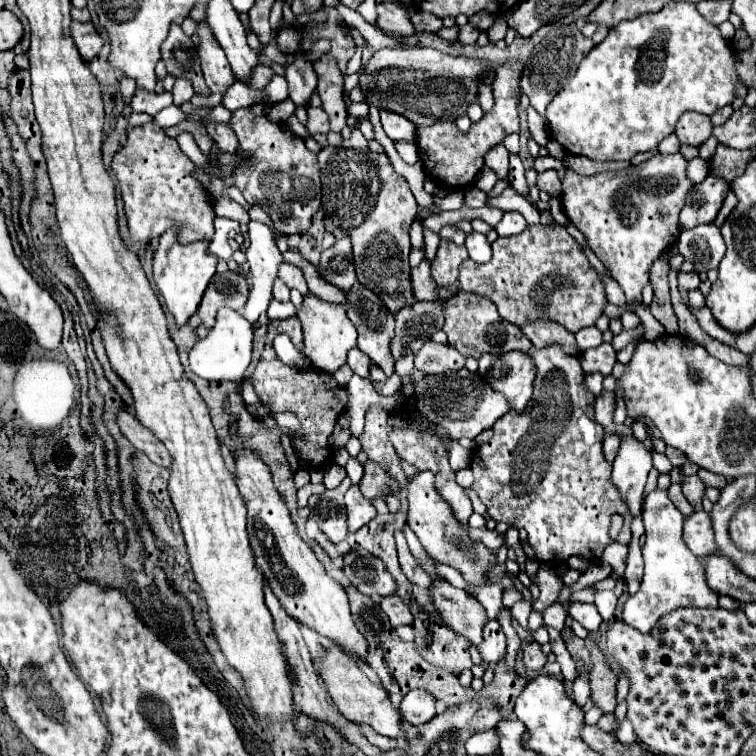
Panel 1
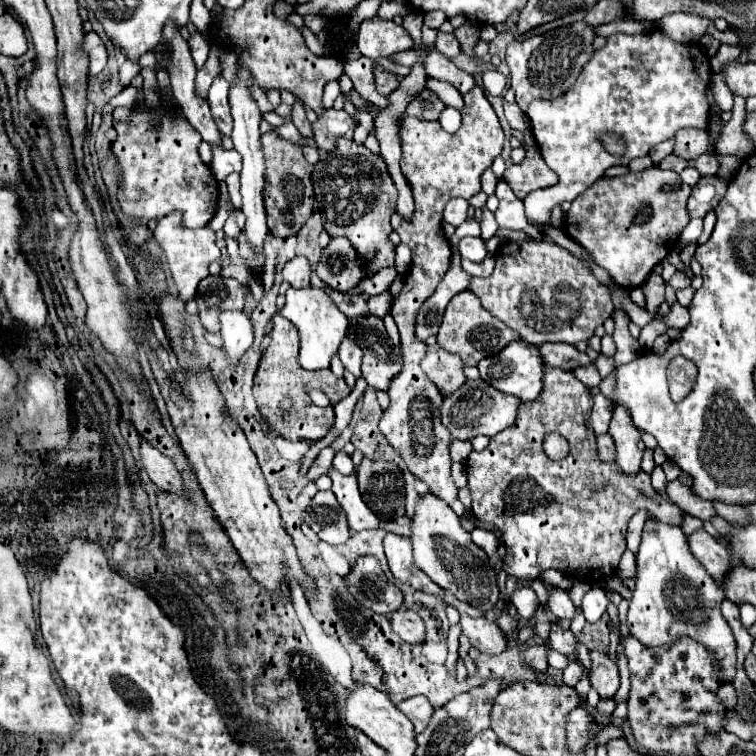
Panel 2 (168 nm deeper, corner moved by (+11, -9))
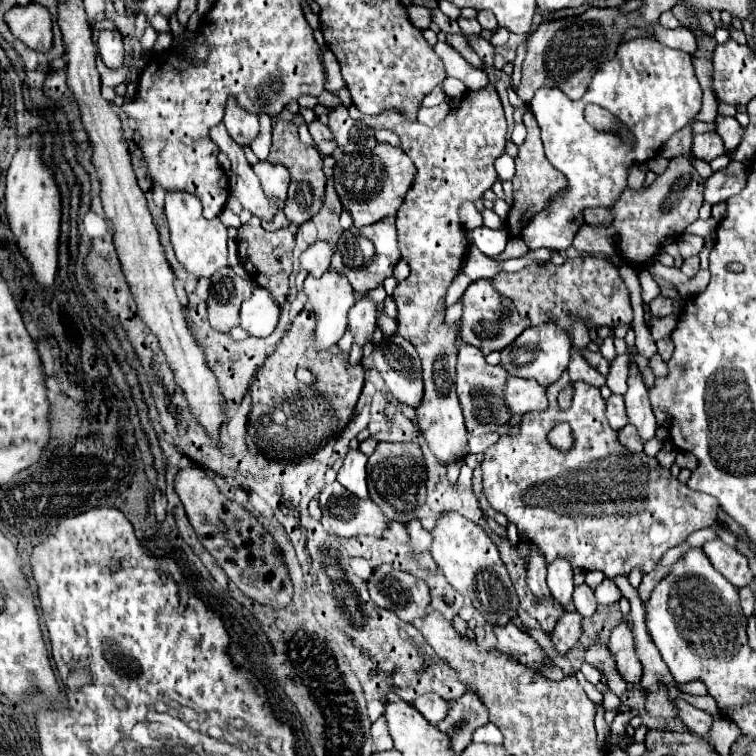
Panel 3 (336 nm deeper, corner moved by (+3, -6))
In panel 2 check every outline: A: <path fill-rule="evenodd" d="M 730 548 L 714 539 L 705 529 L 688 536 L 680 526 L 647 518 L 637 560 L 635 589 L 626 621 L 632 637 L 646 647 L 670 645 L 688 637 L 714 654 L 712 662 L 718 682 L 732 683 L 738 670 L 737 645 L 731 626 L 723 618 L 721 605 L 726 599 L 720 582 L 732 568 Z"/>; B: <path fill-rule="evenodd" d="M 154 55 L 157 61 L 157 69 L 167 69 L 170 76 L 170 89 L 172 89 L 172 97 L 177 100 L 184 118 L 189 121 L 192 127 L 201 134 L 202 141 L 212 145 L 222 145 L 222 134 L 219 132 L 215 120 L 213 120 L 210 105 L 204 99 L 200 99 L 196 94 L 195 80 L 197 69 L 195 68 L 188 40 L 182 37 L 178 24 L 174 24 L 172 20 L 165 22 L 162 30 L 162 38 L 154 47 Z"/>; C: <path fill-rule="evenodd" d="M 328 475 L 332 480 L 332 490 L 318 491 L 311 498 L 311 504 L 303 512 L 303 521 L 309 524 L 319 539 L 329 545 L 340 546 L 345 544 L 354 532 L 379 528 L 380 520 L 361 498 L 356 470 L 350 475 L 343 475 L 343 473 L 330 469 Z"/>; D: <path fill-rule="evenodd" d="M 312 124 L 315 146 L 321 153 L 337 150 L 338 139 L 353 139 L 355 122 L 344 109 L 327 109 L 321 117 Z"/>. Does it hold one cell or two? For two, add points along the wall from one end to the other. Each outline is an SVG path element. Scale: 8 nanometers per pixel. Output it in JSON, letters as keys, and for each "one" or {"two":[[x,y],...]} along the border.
{"A":{"two":[[687,536],[689,551],[718,583]]},"B":"one","C":{"two":[[332,490],[337,502],[344,510],[348,526],[353,532]]},"D":"one"}

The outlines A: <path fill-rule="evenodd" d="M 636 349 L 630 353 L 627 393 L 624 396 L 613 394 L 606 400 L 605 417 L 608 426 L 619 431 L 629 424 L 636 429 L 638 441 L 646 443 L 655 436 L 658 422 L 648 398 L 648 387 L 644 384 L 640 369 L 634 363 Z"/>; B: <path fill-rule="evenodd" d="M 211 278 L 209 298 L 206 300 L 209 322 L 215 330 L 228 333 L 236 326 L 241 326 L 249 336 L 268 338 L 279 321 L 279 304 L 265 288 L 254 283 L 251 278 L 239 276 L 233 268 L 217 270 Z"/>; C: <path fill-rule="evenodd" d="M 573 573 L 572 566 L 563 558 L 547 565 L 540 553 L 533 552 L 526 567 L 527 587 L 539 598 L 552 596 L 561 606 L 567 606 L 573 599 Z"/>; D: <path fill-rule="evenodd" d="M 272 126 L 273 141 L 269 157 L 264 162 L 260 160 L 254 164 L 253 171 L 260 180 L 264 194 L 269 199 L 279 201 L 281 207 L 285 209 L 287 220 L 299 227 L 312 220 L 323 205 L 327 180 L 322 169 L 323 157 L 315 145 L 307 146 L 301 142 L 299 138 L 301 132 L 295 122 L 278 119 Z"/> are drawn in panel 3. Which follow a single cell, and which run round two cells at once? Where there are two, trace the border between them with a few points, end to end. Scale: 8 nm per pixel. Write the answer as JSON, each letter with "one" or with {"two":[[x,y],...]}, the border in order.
{"A":{"two":[[624,396],[623,403],[628,423]]},"B":{"two":[[256,285],[252,290],[252,294],[239,306],[238,325]]},"C":{"two":[[548,565],[545,583],[551,595]]},"D":{"two":[[266,161],[282,165],[289,174],[284,207]]}}

